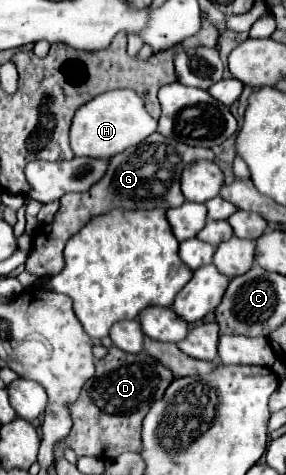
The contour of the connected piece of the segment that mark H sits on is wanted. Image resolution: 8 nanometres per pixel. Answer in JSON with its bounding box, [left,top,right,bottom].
[70,88,158,158]

